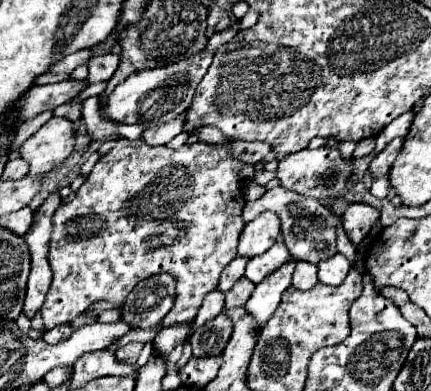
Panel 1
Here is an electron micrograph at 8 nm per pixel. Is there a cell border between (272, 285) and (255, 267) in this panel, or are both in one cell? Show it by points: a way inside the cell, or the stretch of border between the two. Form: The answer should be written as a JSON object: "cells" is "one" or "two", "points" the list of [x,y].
{"cells":"two","points":[[256,285],[261,284],[267,276],[274,274],[275,270],[281,268],[283,264],[286,264],[291,259]]}

